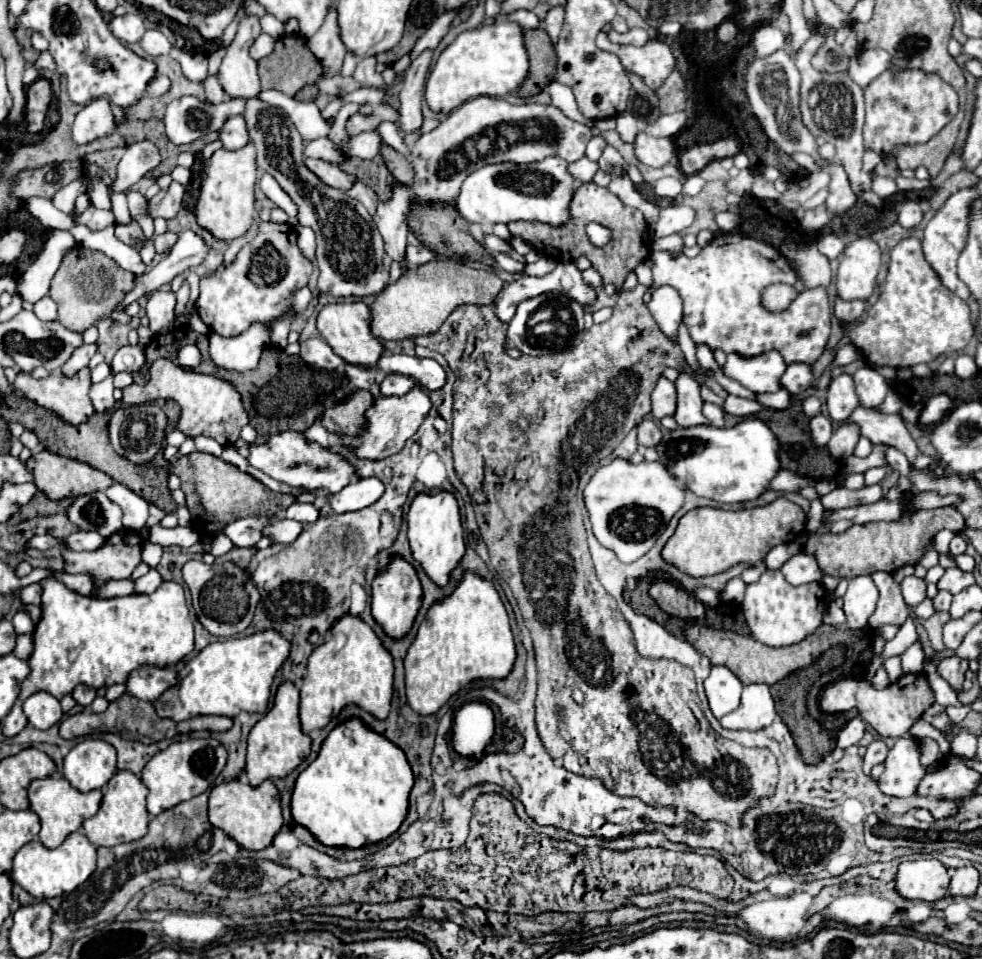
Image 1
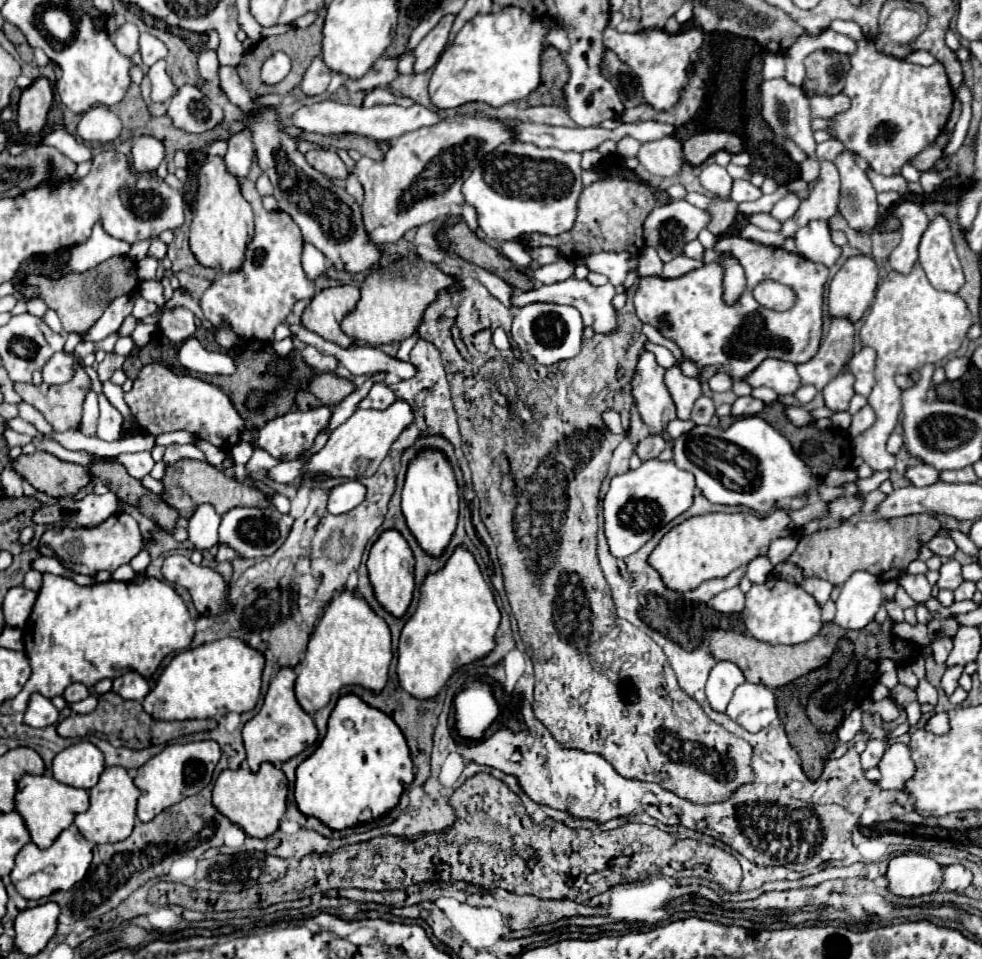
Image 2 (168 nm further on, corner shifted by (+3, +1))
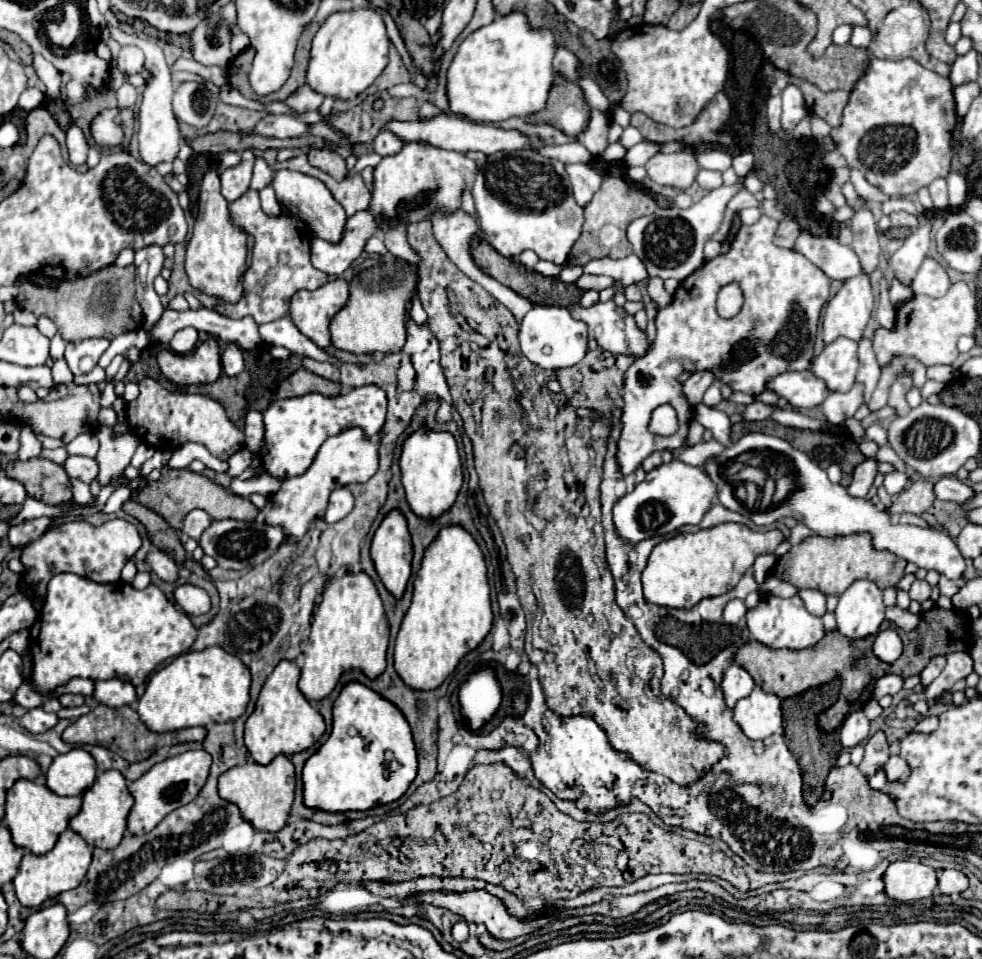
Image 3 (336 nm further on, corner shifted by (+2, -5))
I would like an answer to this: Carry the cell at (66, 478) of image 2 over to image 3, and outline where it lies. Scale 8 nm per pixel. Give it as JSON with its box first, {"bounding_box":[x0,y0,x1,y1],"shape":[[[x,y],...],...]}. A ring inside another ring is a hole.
{"bounding_box":[6,459,72,505],"shape":[[[50,459],[12,461],[6,467],[6,475],[20,481],[28,495],[50,505],[72,501],[72,483],[62,465]]]}

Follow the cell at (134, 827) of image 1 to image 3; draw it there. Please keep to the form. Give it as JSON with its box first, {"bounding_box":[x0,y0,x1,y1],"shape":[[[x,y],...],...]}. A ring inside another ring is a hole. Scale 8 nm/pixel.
{"bounding_box":[70,771,134,849],"shape":[[[104,771],[96,777],[94,785],[84,791],[82,795],[82,809],[80,813],[70,819],[70,829],[76,831],[78,835],[84,837],[84,841],[92,847],[100,847],[100,849],[114,849],[120,845],[122,835],[126,831],[126,819],[128,813],[134,805],[134,797],[130,795],[128,787],[126,787],[126,779],[122,777],[120,771]]]}

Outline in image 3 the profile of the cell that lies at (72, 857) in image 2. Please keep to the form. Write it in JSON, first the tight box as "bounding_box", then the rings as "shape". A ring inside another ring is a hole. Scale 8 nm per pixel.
{"bounding_box":[14,829,92,907],"shape":[[[66,829],[56,847],[44,855],[34,855],[34,853],[26,853],[22,857],[20,869],[14,877],[14,887],[16,887],[16,895],[20,899],[20,903],[24,907],[38,907],[40,903],[44,903],[46,899],[54,899],[64,891],[76,889],[82,879],[86,877],[86,871],[90,867],[92,861],[92,847],[72,829]]]}

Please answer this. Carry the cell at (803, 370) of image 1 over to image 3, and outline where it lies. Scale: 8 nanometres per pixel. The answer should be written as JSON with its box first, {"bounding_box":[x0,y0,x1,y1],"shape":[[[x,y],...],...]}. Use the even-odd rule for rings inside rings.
{"bounding_box":[810,337,858,391],"shape":[[[838,337],[828,343],[824,351],[814,359],[810,371],[822,379],[830,391],[848,391],[856,381],[858,371],[858,343],[848,337]]]}

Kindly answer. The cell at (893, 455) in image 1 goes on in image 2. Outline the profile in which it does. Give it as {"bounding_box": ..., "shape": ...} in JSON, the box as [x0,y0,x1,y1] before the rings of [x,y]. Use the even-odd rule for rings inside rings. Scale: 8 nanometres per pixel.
{"bounding_box":[905,465,939,487],"shape":[[[917,465],[917,467],[907,469],[905,477],[911,479],[911,483],[917,487],[927,487],[927,485],[933,485],[939,481],[939,471],[931,465]]]}

